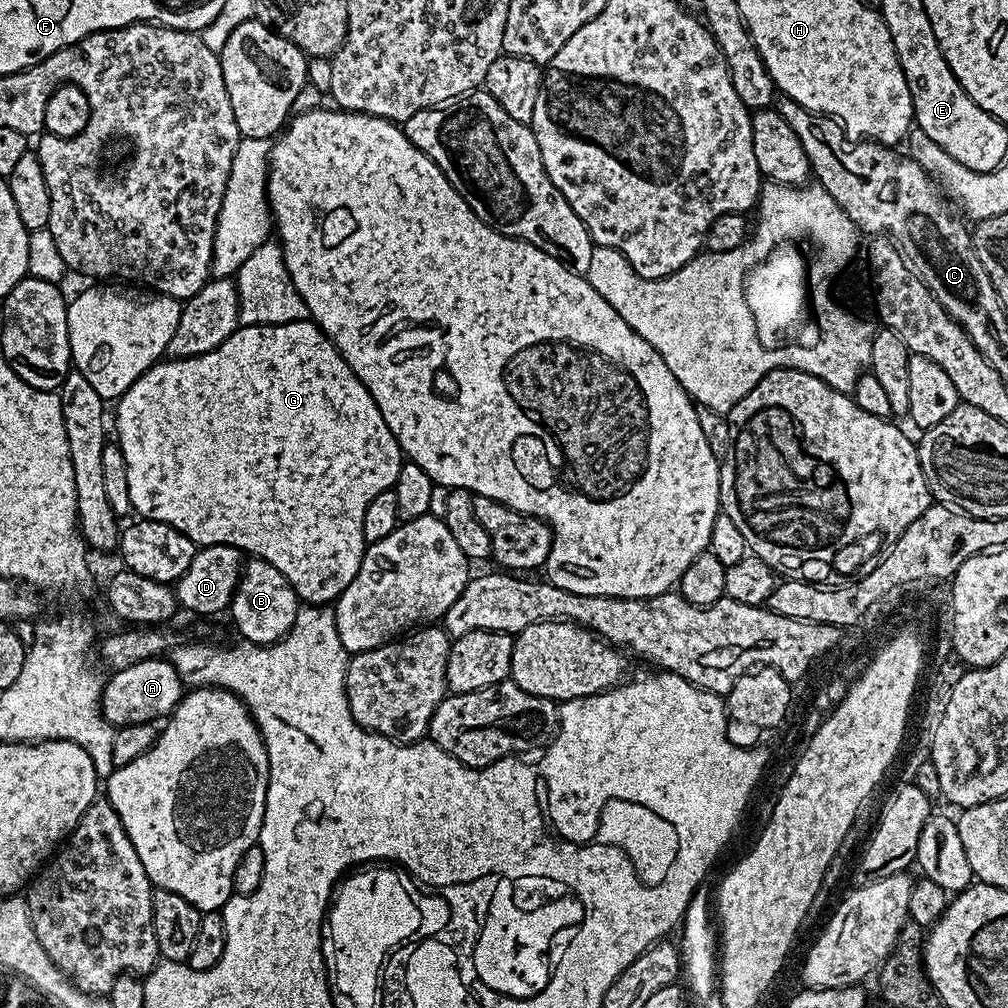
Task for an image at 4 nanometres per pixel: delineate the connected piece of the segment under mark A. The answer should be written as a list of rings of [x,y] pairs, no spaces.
[[[157,658],[138,662],[138,666],[126,666],[121,672],[112,672],[100,695],[100,708],[116,728],[125,728],[127,724],[151,724],[159,721],[159,716],[171,717],[180,704],[181,695],[180,675],[171,659]]]

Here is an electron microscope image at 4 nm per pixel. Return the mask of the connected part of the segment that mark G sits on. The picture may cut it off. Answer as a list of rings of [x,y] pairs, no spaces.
[[[307,319],[285,324],[246,324],[237,327],[236,332],[222,342],[222,346],[206,354],[181,360],[164,358],[153,364],[126,389],[115,408],[115,439],[126,458],[126,482],[130,482],[130,502],[132,512],[137,517],[166,522],[174,526],[174,530],[186,534],[186,538],[198,546],[209,548],[215,544],[225,544],[240,549],[241,553],[251,554],[257,560],[265,560],[284,575],[304,604],[328,606],[340,599],[360,569],[360,523],[362,518],[366,518],[366,506],[370,506],[378,494],[389,491],[395,485],[402,453],[395,434],[390,426],[386,426],[386,418],[382,418],[374,398],[317,324]]]

